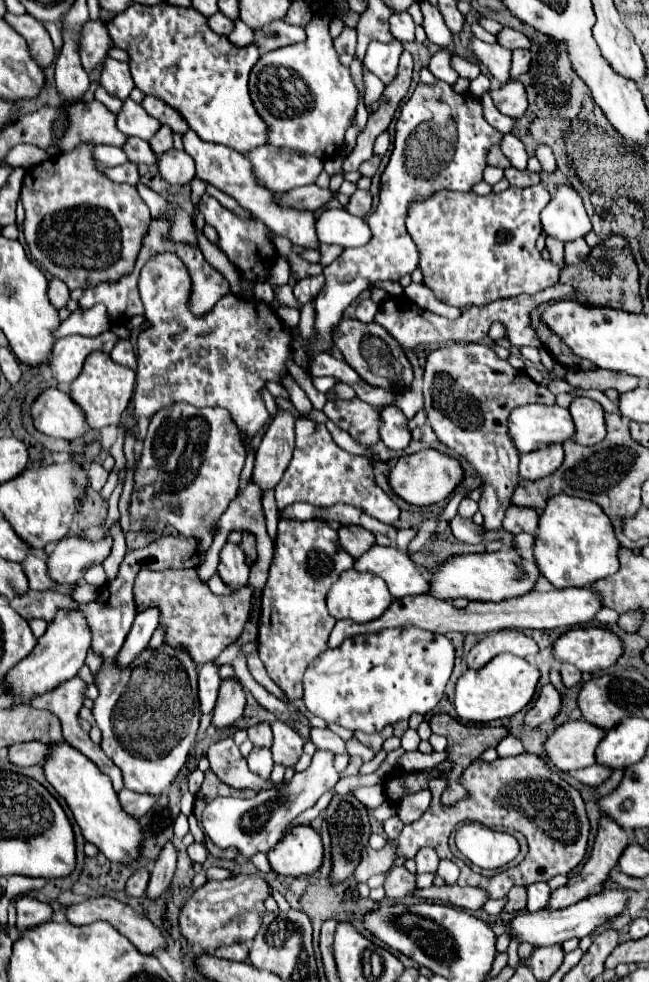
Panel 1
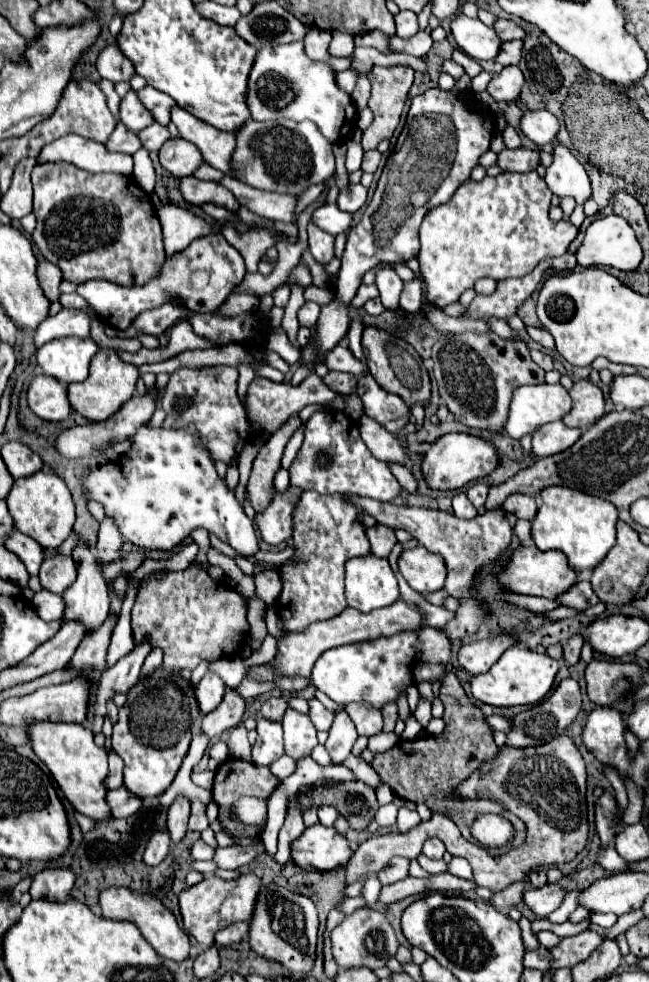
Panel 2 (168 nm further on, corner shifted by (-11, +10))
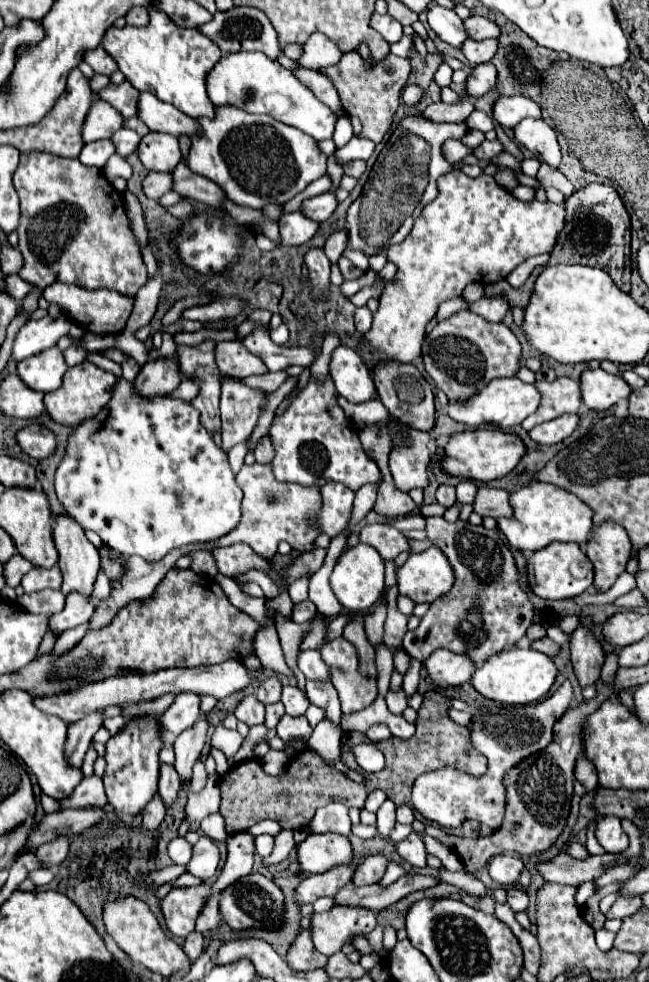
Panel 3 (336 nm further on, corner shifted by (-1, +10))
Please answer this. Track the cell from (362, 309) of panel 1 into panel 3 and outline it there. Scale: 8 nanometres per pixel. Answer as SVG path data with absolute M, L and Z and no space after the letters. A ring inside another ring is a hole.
M367 306L357 308L357 312L355 312L355 328L359 332L363 332L363 334L371 328L371 312L369 312Z

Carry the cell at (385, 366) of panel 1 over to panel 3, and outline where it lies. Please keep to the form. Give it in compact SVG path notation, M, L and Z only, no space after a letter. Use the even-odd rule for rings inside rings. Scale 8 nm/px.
M387 362L379 364L373 372L375 388L379 394L379 400L387 408L387 412L401 420L405 426L429 432L435 426L435 402L433 402L433 390L429 382L423 378L423 374L413 364L399 364L399 362Z

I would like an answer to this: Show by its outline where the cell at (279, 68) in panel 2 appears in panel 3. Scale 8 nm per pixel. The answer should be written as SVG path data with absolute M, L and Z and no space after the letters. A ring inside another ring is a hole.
M235 52L223 56L207 76L207 94L215 106L237 106L251 114L269 114L283 124L291 124L301 132L307 132L315 140L333 136L337 116L315 98L315 94L303 86L295 74L261 52Z

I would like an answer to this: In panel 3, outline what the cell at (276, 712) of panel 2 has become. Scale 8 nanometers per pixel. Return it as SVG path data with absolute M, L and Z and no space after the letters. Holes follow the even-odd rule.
M271 676L267 680L263 680L257 688L257 698L263 702L263 704L273 704L273 702L279 702L281 698L281 680L277 676Z

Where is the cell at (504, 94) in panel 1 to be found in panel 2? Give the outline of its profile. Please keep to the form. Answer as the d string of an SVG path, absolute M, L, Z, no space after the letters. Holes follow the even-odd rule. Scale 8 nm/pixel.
M507 66L501 70L501 74L495 74L487 86L487 92L497 102L513 102L519 98L519 92L523 88L523 72L519 72L519 66Z

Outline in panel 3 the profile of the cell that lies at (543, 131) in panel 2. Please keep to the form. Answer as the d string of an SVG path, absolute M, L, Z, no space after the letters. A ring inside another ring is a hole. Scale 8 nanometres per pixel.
M499 96L493 104L493 118L507 128L513 128L523 118L541 118L541 108L525 96Z

